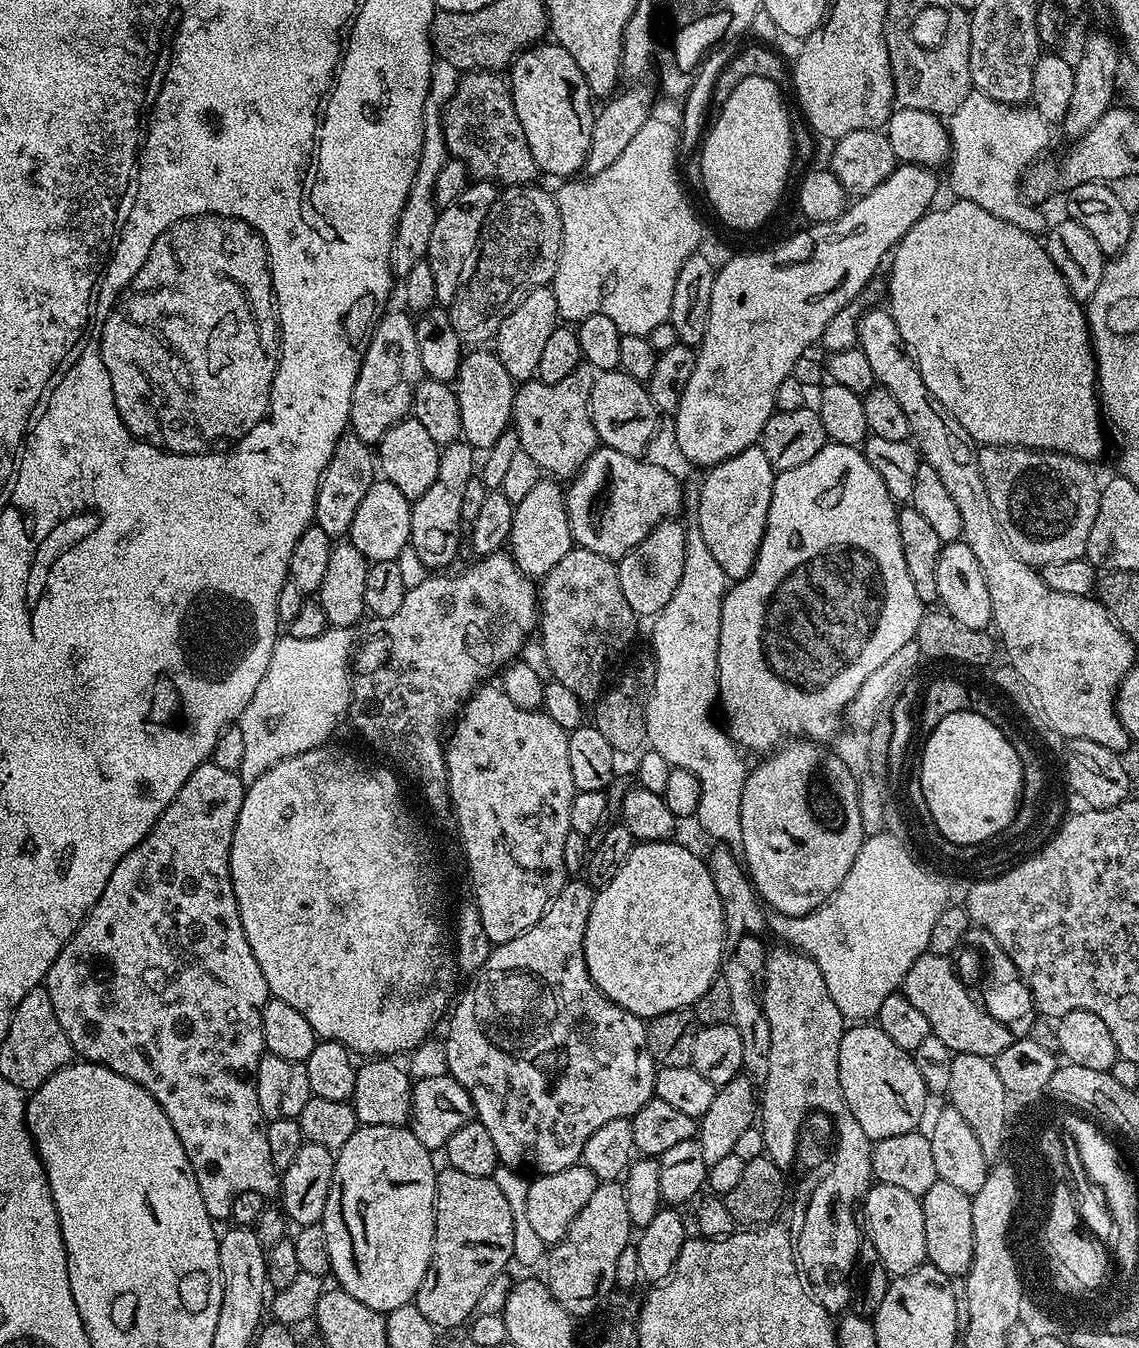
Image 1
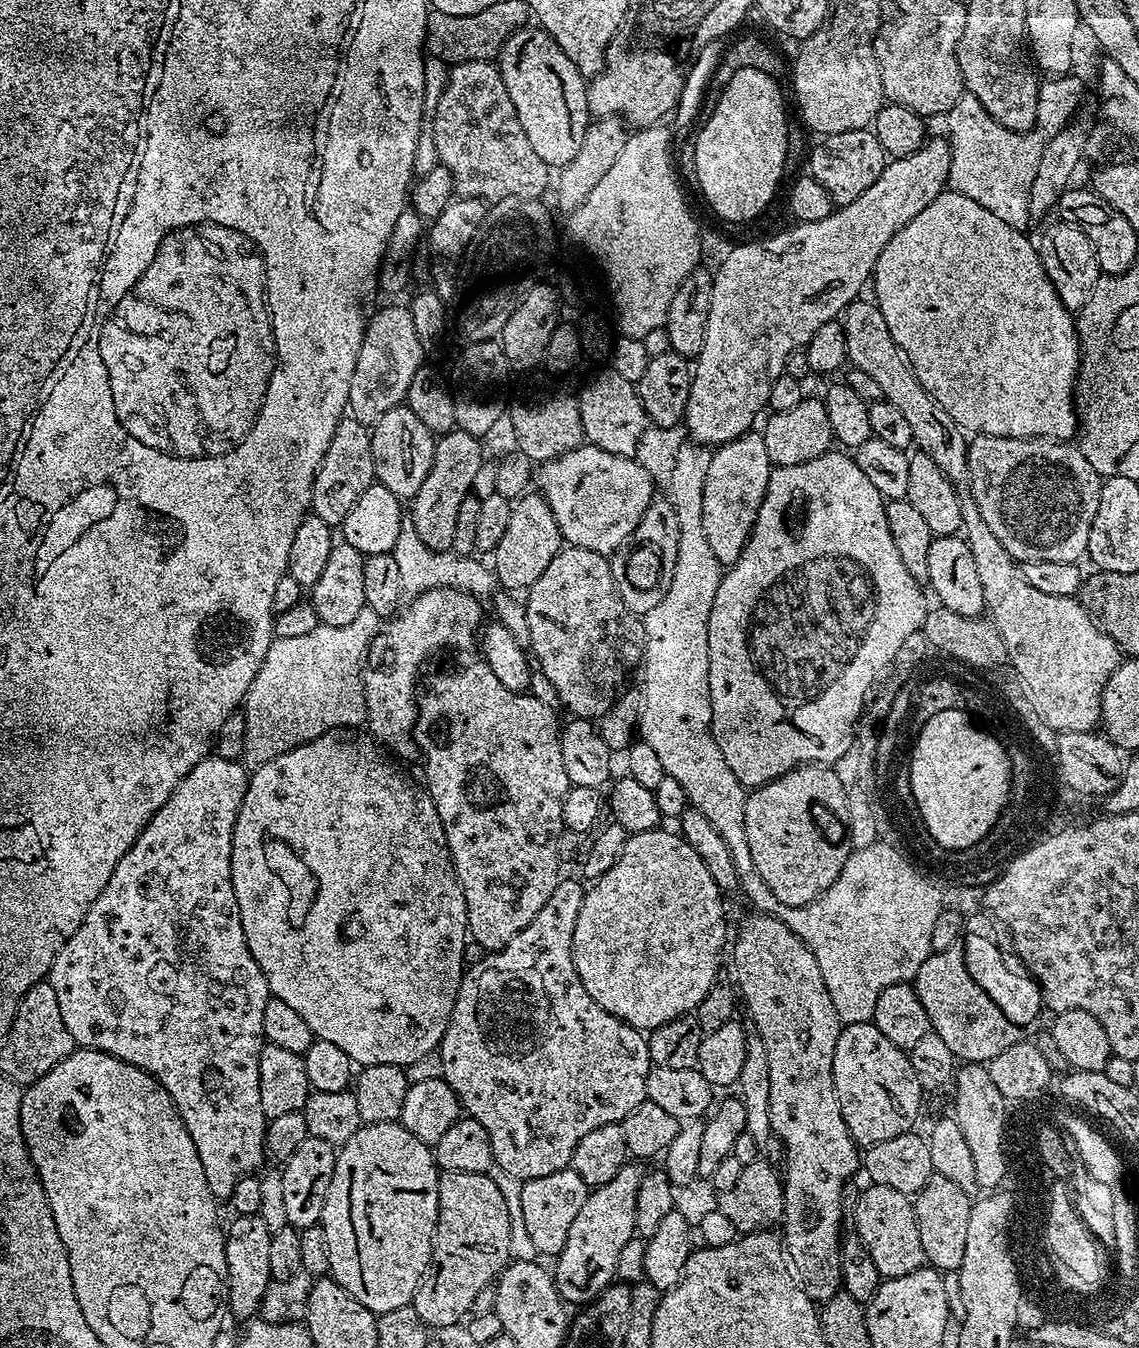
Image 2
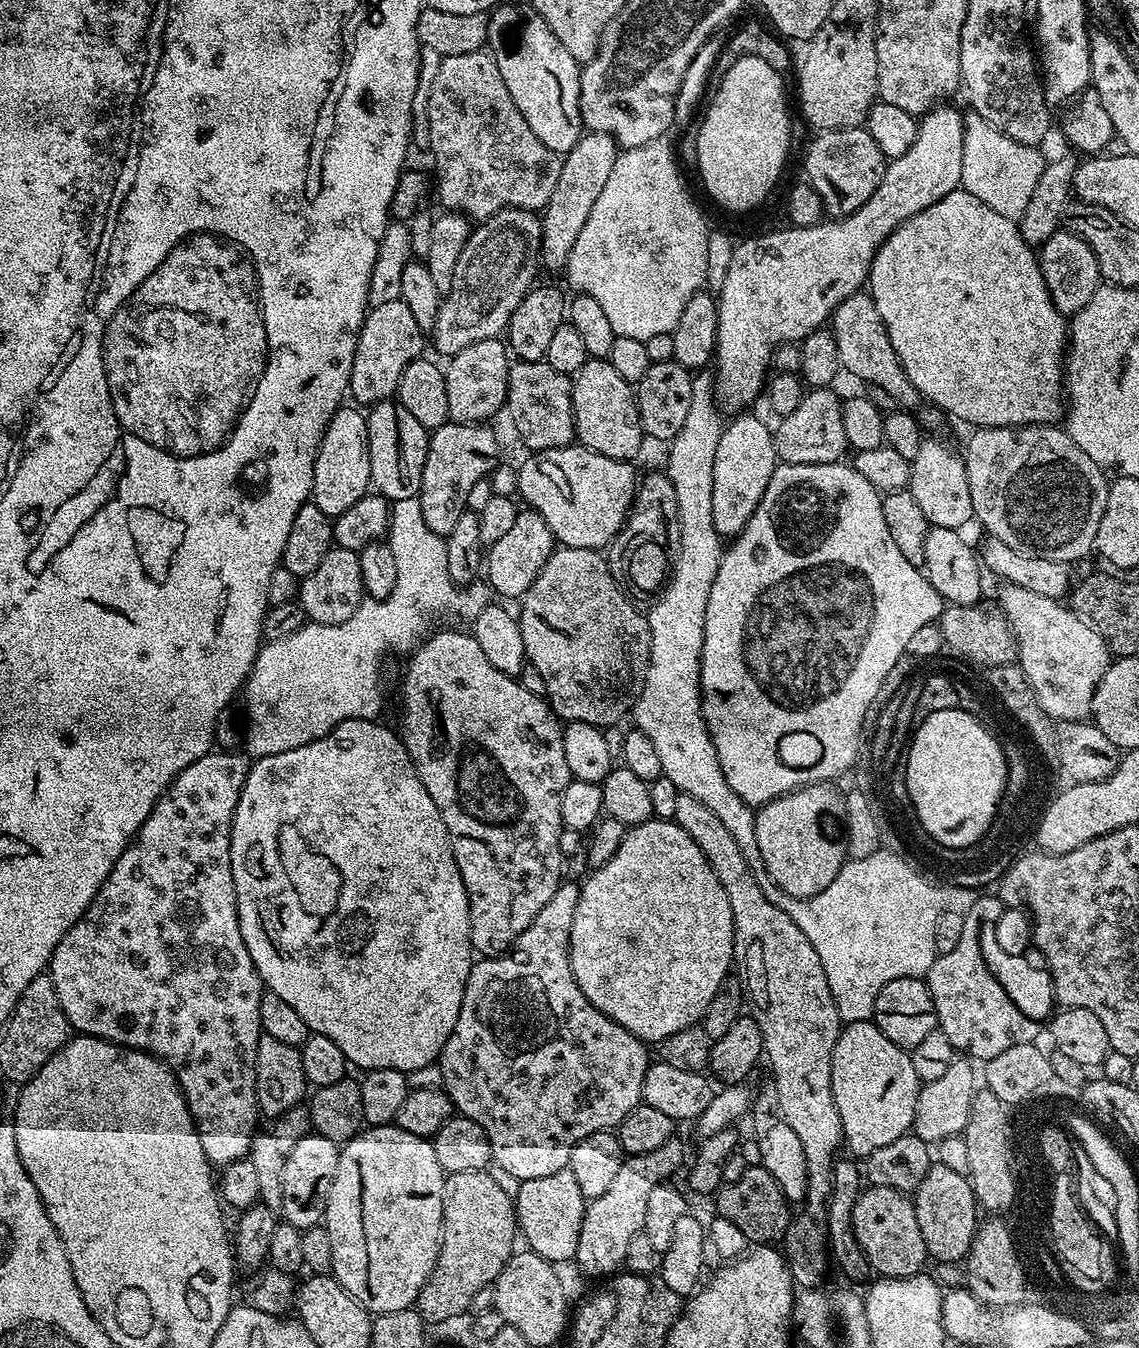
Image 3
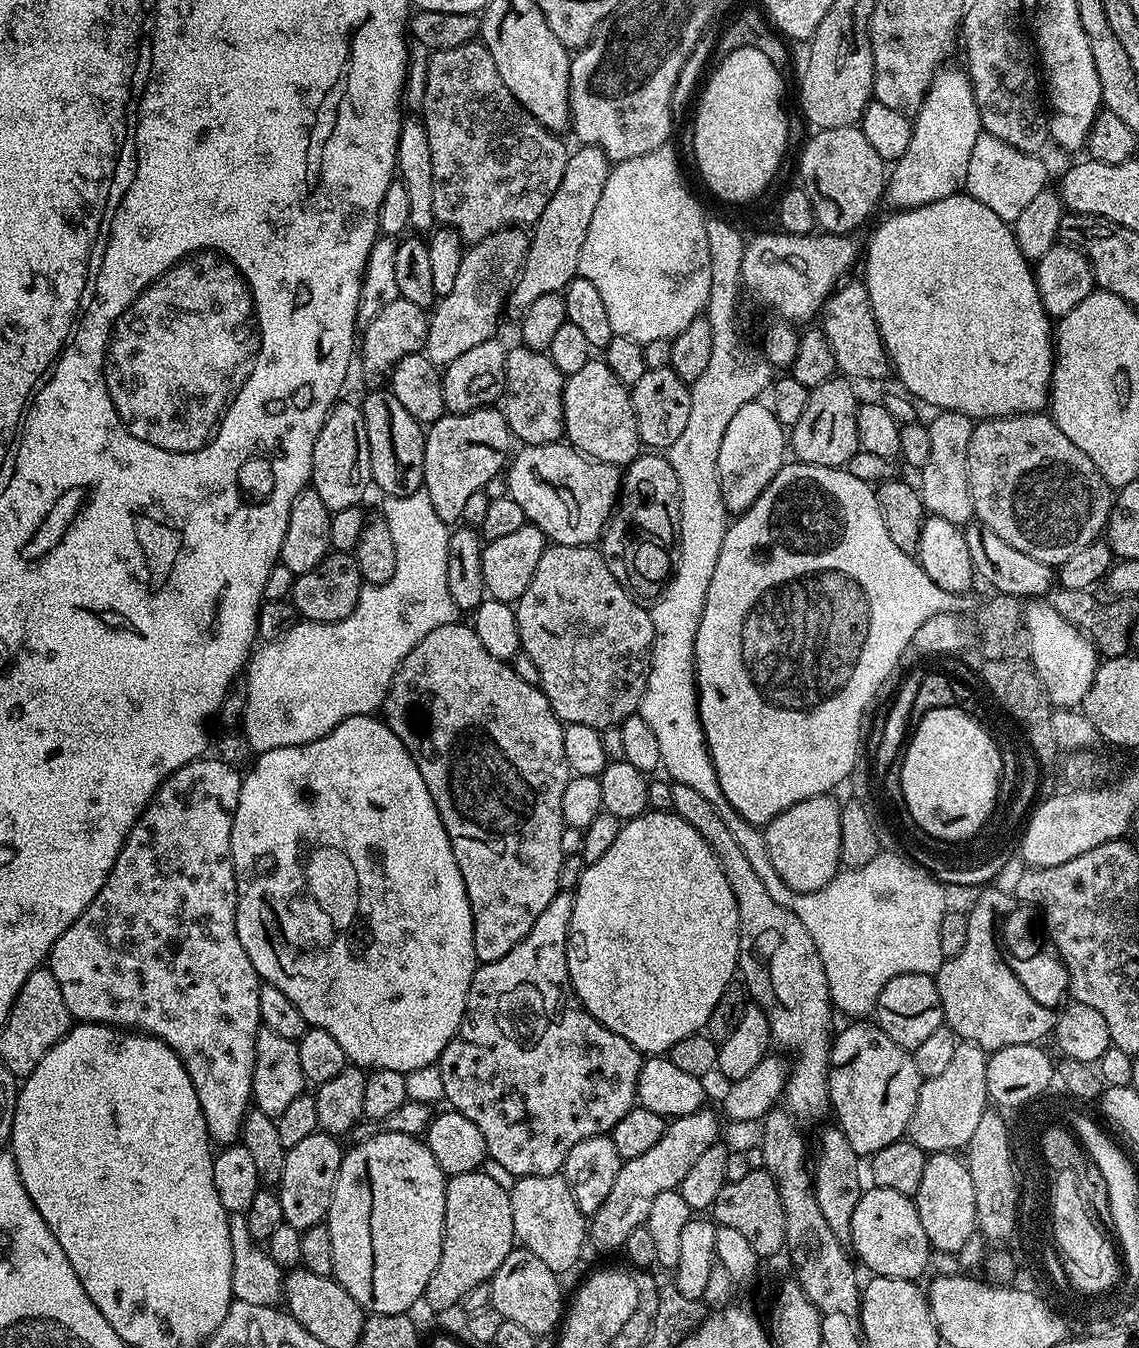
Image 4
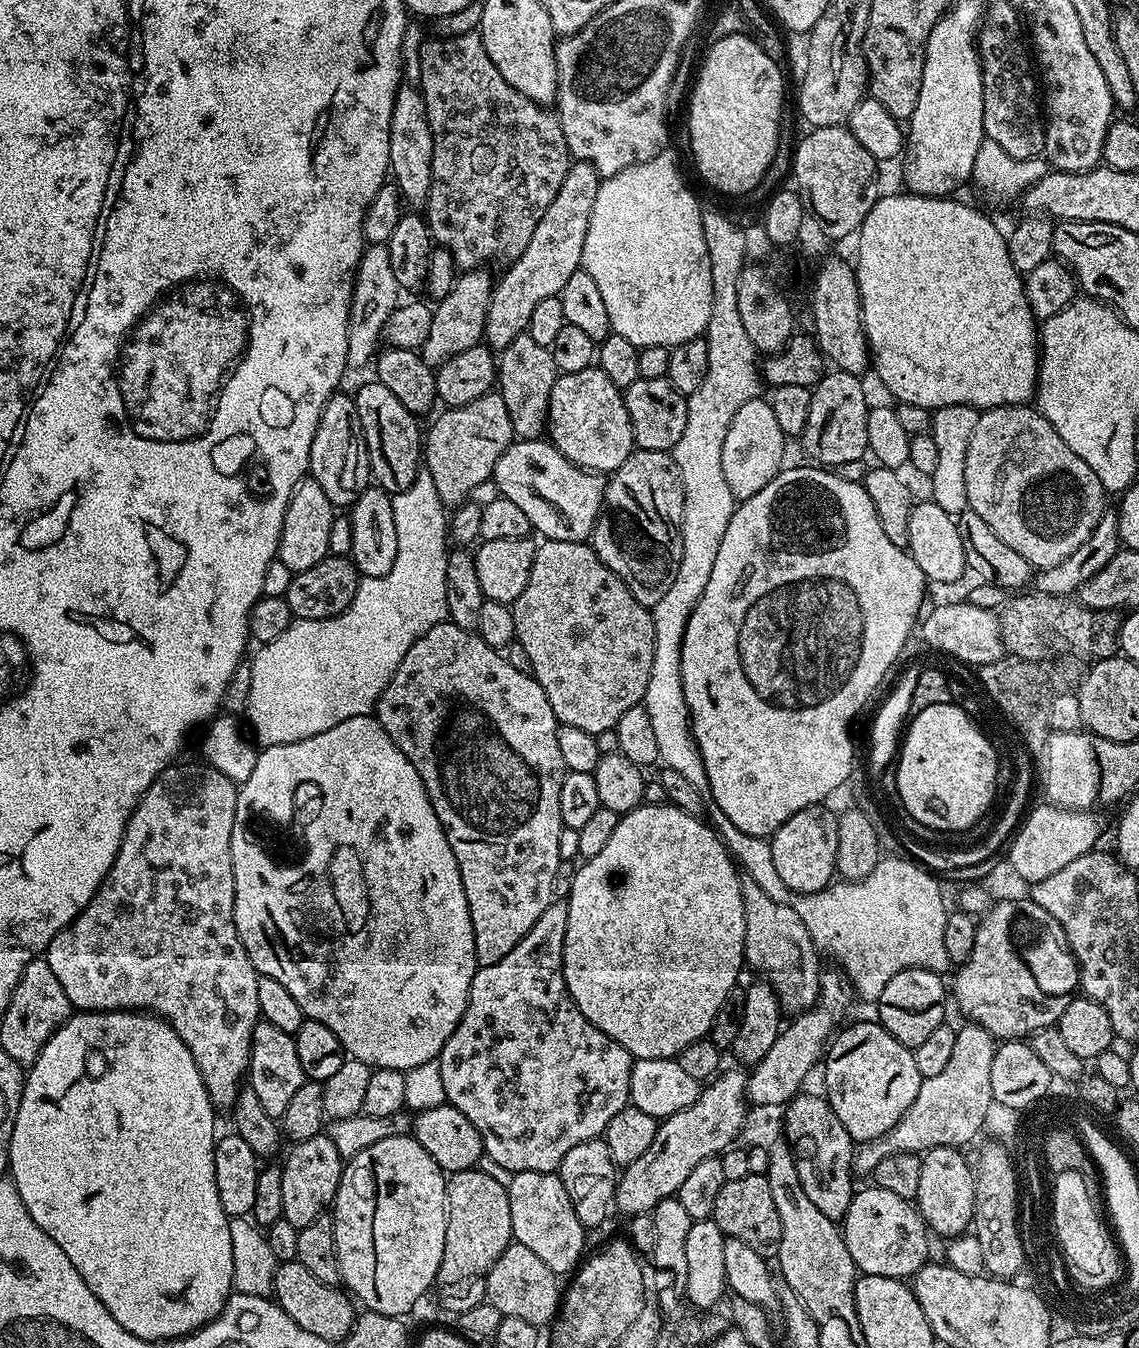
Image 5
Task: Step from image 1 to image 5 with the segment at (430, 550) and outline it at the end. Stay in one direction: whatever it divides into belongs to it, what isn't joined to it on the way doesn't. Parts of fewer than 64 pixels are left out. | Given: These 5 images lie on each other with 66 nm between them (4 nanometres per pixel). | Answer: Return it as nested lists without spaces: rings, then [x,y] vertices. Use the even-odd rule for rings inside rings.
[[[499,391],[488,392],[482,398],[470,402],[461,408],[448,408],[432,424],[432,429],[427,429],[422,440],[422,464],[434,478],[435,489],[438,490],[438,498],[444,504],[445,509],[455,510],[465,503],[472,495],[472,488],[492,478],[492,471],[502,458],[504,451],[514,442],[514,433],[510,414],[506,410],[506,402],[502,402]]]

